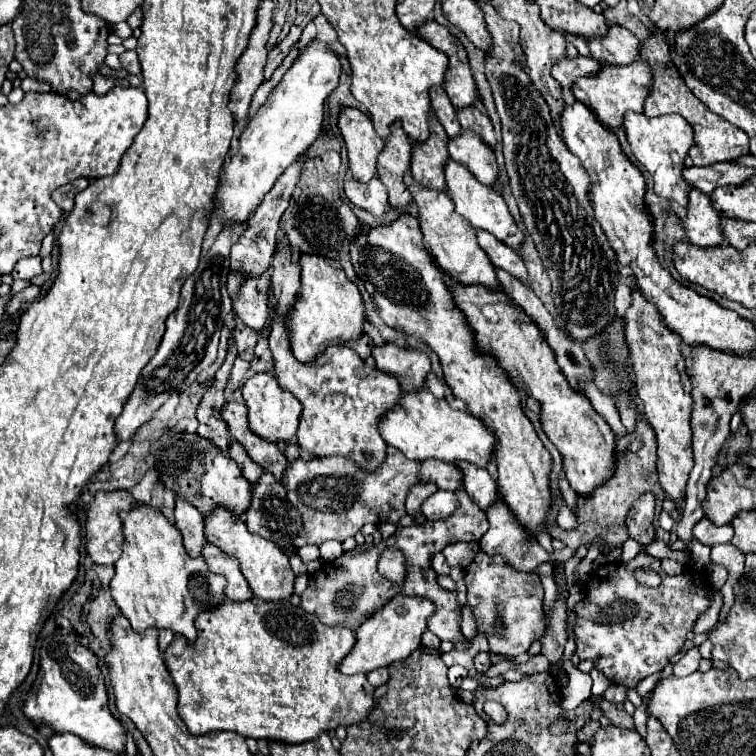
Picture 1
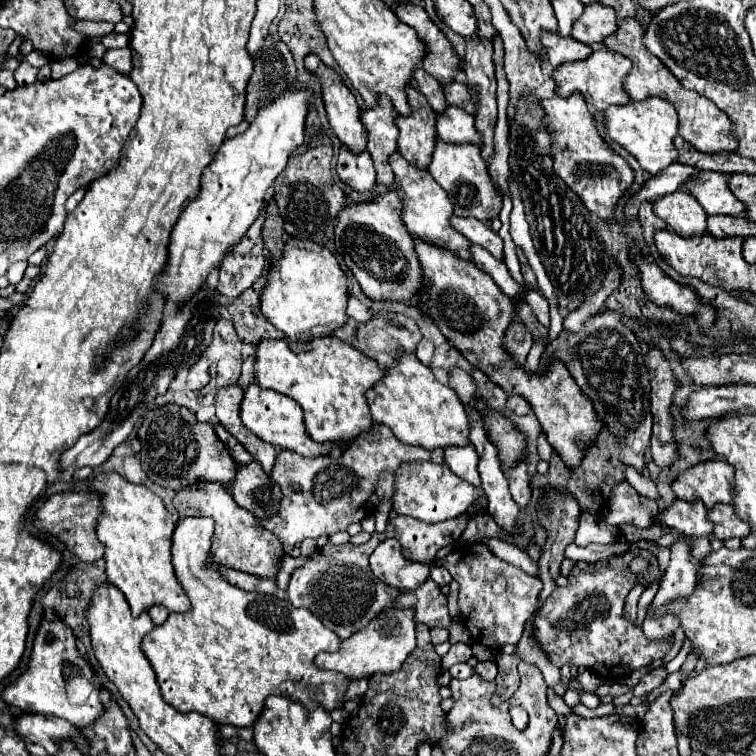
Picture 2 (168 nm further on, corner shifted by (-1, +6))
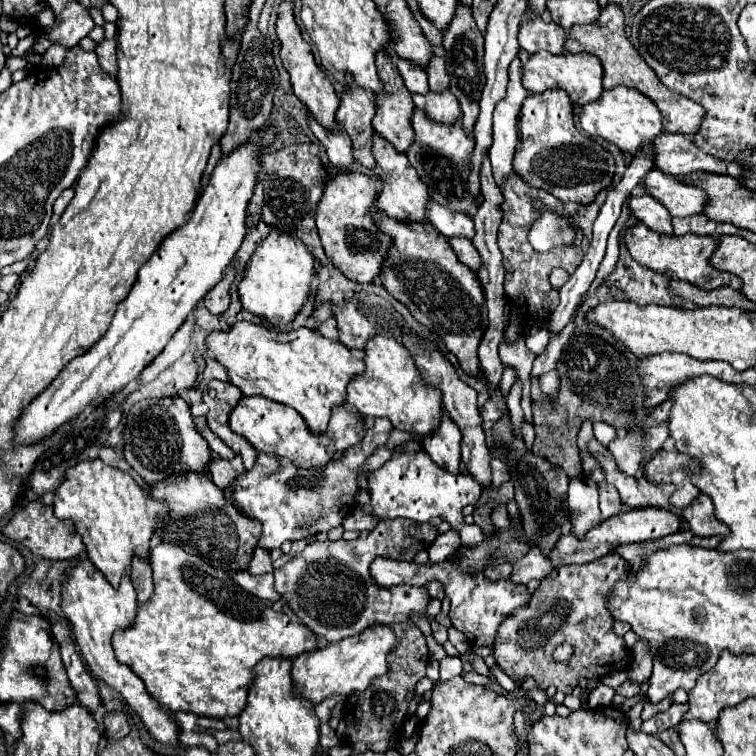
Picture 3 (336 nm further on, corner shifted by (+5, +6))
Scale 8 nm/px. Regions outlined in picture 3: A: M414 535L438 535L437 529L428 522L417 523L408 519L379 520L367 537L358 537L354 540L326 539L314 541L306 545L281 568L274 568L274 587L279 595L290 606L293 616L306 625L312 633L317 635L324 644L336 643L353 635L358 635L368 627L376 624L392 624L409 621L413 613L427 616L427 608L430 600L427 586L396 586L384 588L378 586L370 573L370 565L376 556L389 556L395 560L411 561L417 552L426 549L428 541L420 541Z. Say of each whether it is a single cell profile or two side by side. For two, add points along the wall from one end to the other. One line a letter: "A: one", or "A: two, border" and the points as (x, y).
A: one

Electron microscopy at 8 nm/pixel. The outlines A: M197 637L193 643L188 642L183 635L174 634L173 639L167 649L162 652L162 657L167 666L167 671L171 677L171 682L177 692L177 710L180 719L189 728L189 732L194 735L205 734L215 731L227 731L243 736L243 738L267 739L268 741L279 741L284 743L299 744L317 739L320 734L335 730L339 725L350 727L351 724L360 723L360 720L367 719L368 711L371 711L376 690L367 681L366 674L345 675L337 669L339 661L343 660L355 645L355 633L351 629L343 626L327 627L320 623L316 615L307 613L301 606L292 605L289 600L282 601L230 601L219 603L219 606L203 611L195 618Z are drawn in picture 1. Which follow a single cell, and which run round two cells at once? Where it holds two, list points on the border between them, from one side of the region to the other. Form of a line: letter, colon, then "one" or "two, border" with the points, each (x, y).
A: one

